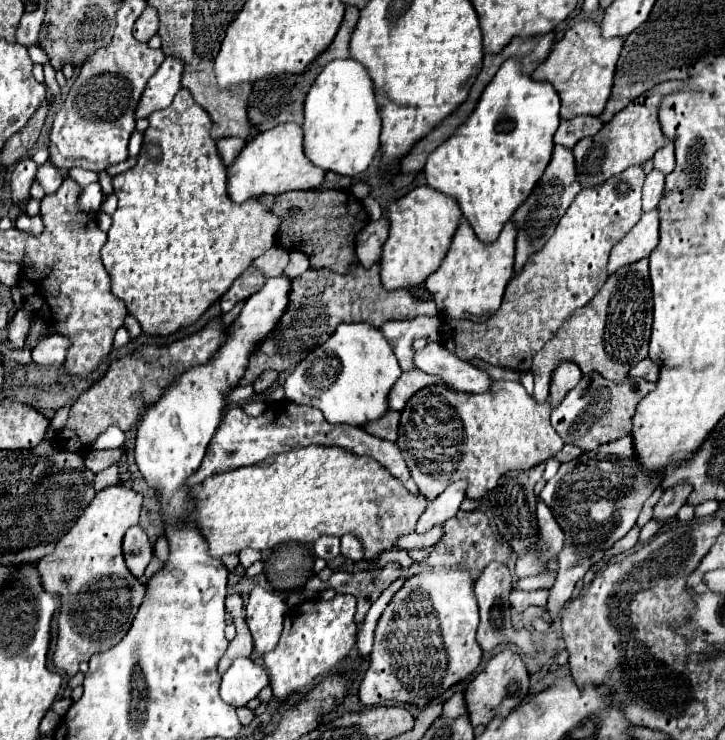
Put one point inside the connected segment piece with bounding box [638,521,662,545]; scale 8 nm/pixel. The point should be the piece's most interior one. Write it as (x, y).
(651, 528)

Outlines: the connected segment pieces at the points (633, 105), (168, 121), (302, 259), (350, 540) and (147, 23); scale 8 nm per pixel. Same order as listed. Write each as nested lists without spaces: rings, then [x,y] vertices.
[[[664,81],[664,83],[654,85],[650,91],[632,99],[630,105],[624,107],[612,121],[608,121],[596,135],[584,137],[582,141],[578,141],[578,145],[574,145],[578,181],[582,183],[582,187],[600,185],[606,179],[610,179],[612,175],[622,173],[630,165],[642,165],[644,161],[652,159],[652,155],[662,145],[666,145],[668,139],[660,129],[658,109],[660,109],[662,99],[668,93],[676,93],[678,89],[682,89],[682,85],[684,85],[684,81]]]
[[[180,89],[172,101],[172,105],[168,109],[162,109],[162,111],[154,111],[150,117],[148,117],[148,129],[144,131],[144,143],[142,143],[142,149],[140,149],[140,155],[138,155],[138,163],[136,167],[132,167],[130,171],[124,171],[116,177],[112,177],[112,185],[114,185],[114,195],[118,197],[118,209],[114,211],[112,215],[112,227],[108,231],[108,241],[106,245],[102,247],[102,263],[106,267],[106,271],[110,273],[112,277],[112,287],[114,287],[114,295],[120,297],[126,307],[128,307],[128,313],[134,315],[138,319],[138,323],[142,325],[144,333],[148,335],[170,335],[174,333],[176,329],[180,327],[186,327],[186,325],[192,325],[216,299],[220,299],[228,289],[230,285],[236,281],[238,275],[242,275],[246,271],[246,267],[250,267],[250,263],[260,257],[266,249],[270,249],[274,243],[276,243],[276,233],[280,229],[280,223],[282,223],[282,217],[278,217],[276,213],[272,213],[266,203],[260,199],[260,197],[252,197],[244,203],[234,203],[230,197],[228,197],[228,177],[226,177],[226,165],[222,163],[220,159],[220,153],[218,153],[218,147],[216,147],[216,141],[210,137],[210,129],[212,129],[212,119],[210,115],[206,113],[204,107],[200,107],[192,95],[186,91],[186,89]]]
[[[290,251],[290,263],[288,263],[288,267],[286,267],[286,277],[298,277],[298,275],[302,275],[306,269],[310,267],[310,261],[308,261],[308,257],[306,255],[302,255],[302,253],[298,253],[298,251]]]
[[[344,535],[344,537],[342,537],[340,549],[342,549],[342,555],[348,557],[348,559],[352,559],[352,561],[358,561],[358,559],[364,557],[360,541],[358,541],[356,537],[352,537],[352,535]]]
[[[146,5],[144,13],[134,23],[134,37],[138,41],[146,43],[156,33],[156,29],[158,29],[158,11],[154,7]]]

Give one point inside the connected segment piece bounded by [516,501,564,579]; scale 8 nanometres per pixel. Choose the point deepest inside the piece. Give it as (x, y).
(550, 537)

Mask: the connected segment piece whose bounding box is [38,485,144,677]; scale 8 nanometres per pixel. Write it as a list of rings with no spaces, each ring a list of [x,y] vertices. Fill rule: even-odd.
[[[126,485],[106,487],[96,493],[74,527],[56,543],[56,551],[38,561],[42,587],[60,595],[58,641],[52,661],[72,677],[82,659],[114,647],[130,629],[142,603],[144,585],[126,569],[122,537],[138,523],[142,495]]]

